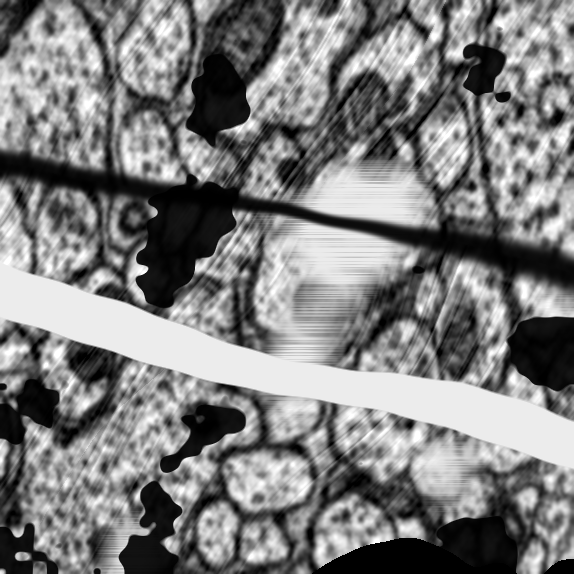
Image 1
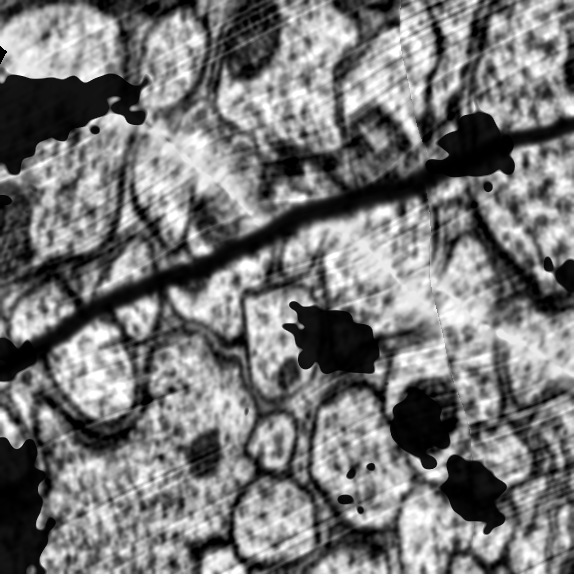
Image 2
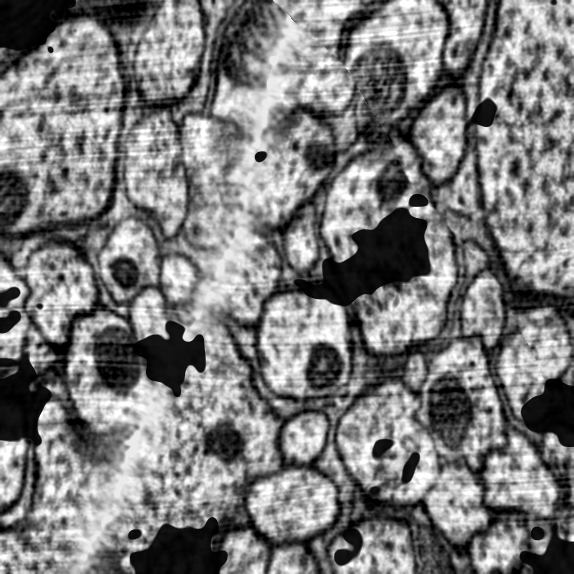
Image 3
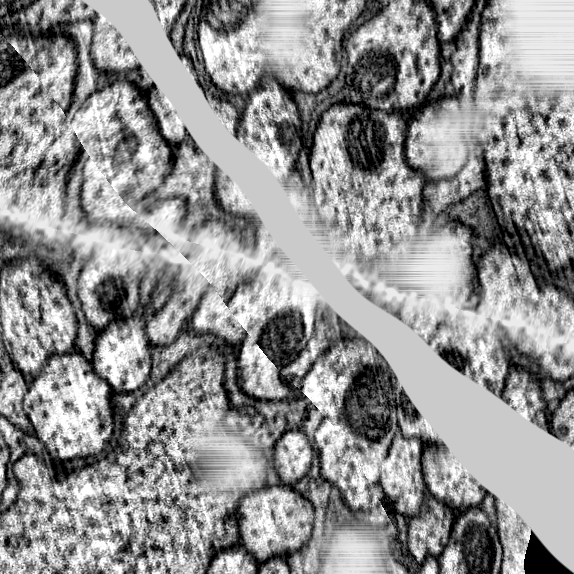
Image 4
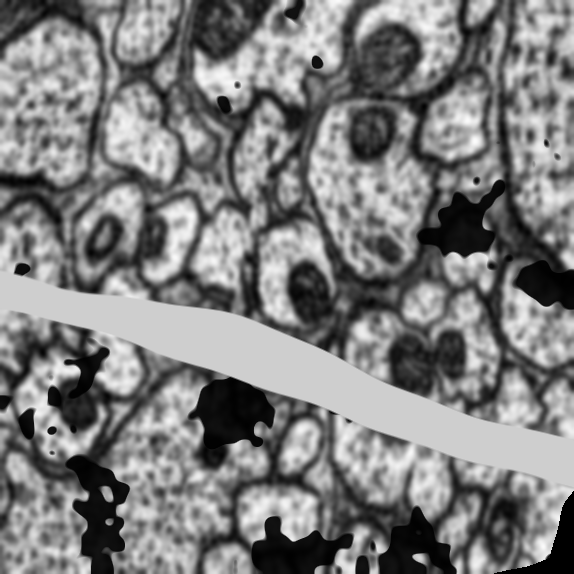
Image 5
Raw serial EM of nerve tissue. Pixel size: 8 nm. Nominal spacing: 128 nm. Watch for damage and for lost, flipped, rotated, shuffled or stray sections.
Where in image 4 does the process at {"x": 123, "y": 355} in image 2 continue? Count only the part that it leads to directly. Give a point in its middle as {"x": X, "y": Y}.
{"x": 70, "y": 408}

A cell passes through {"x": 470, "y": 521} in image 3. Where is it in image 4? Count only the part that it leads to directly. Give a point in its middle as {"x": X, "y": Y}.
{"x": 403, "y": 483}

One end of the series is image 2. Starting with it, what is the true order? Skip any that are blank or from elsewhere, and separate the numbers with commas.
2, 3, 1, 5, 4

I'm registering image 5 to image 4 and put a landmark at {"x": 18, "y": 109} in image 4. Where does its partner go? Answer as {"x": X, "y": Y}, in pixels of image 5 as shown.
{"x": 34, "y": 69}

